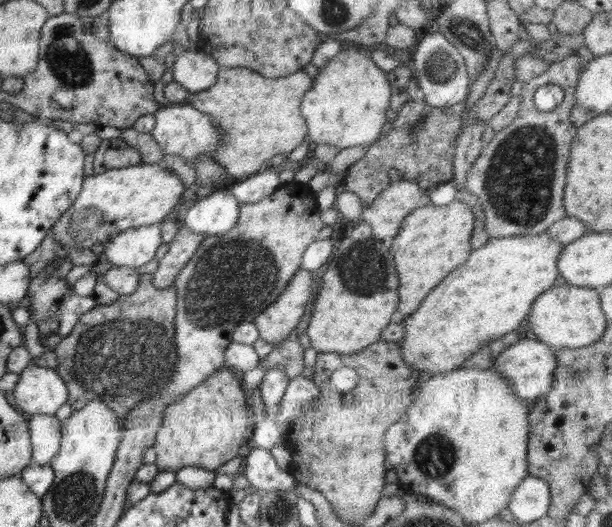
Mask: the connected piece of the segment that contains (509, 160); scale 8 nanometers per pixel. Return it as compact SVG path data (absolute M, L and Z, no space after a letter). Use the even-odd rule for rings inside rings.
M579 54L568 56L564 60L551 63L548 67L548 70L544 72L544 74L541 74L540 76L535 76L534 78L531 78L528 82L526 82L519 95L520 104L516 118L513 118L511 124L508 125L506 128L495 132L492 140L482 149L480 156L478 156L478 158L476 158L476 160L474 160L474 162L472 163L468 174L466 175L466 182L464 187L468 190L470 194L474 194L478 202L480 202L481 208L485 215L485 228L491 239L496 239L504 236L528 236L542 234L546 232L547 229L552 226L552 224L558 222L559 220L562 220L562 218L566 216L566 212L564 212L564 204L562 204L562 192L564 192L564 184L566 184L566 166L568 166L570 146L572 146L572 140L576 138L576 128L574 128L574 125L572 125L572 123L570 122L569 116L572 107L577 104L575 92L579 81L580 67L583 64L586 64L586 62L582 57L580 57ZM549 84L557 84L558 86L560 86L560 88L562 88L562 90L564 91L564 98L563 101L558 106L556 106L556 108L554 108L554 110L544 112L538 110L535 107L533 98L534 93L538 90L538 88Z

